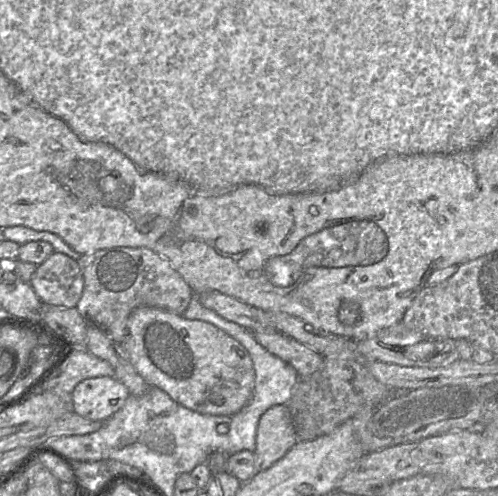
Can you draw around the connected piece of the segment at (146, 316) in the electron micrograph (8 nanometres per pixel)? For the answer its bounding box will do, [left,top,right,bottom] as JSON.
[122,307,255,416]

